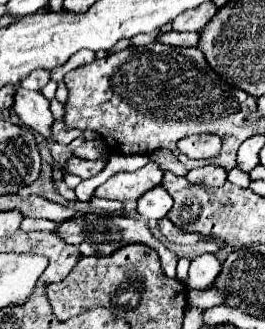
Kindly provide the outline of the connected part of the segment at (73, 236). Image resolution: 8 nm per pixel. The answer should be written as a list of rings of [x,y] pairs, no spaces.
[[[88,213],[88,215],[82,215],[82,217],[74,217],[74,219],[64,221],[62,225],[58,225],[56,231],[62,235],[64,241],[70,241],[72,245],[76,245],[84,257],[86,257],[86,255],[110,255],[110,253],[114,253],[116,249],[120,249],[120,247],[124,247],[124,245],[130,245],[130,243],[150,245],[150,247],[158,253],[160,265],[162,265],[166,277],[176,277],[176,261],[178,261],[176,253],[170,251],[170,249],[166,249],[166,247],[150,233],[150,229],[146,227],[146,221],[144,221],[144,219]]]

